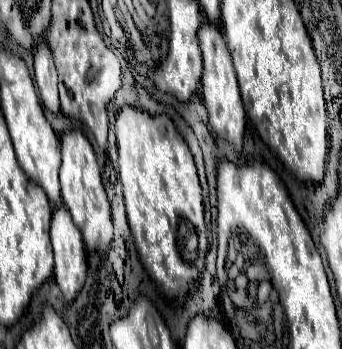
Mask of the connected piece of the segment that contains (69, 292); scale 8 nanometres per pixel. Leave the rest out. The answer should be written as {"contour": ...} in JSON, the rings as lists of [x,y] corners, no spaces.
{"contour":[[[57,207],[53,213],[51,245],[55,255],[55,281],[65,301],[71,303],[87,277],[87,253],[81,233],[65,207]]]}

